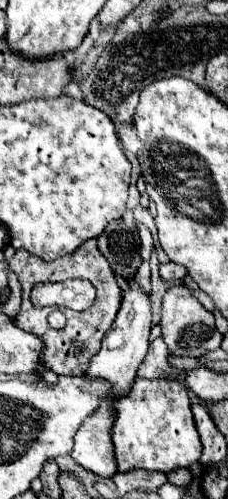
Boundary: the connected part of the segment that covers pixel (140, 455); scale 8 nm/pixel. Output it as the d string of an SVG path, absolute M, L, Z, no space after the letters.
M137 377L131 393L121 397L115 403L115 425L113 425L113 445L115 445L115 459L119 465L119 471L131 471L131 469L149 469L159 473L169 473L175 467L189 467L191 463L199 461L201 457L201 441L199 433L193 425L193 413L189 395L183 383L169 381L169 379L141 379Z

